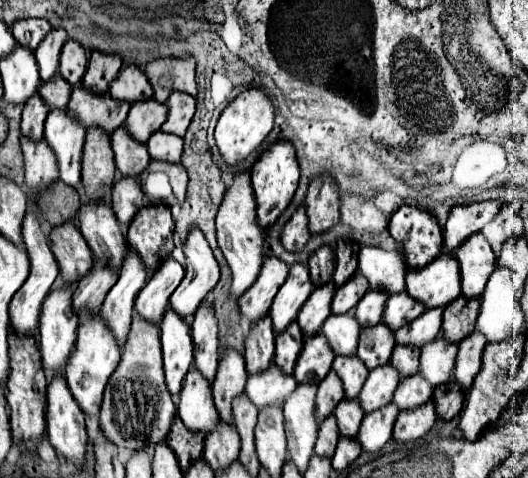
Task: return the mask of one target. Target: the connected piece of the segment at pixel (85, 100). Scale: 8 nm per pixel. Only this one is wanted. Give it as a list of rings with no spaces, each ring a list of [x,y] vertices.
[[[78,83],[72,89],[68,101],[68,111],[72,117],[76,117],[86,127],[98,125],[108,133],[112,133],[126,121],[128,109],[130,109],[128,101],[112,99],[110,93],[94,93],[86,89],[82,83]]]

